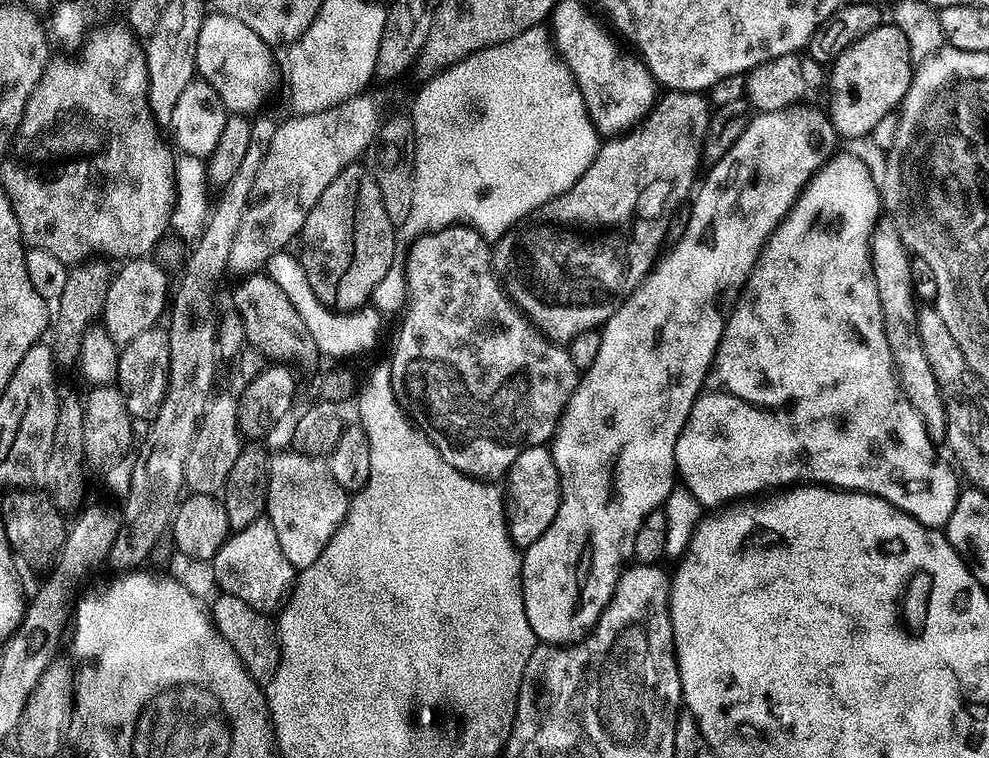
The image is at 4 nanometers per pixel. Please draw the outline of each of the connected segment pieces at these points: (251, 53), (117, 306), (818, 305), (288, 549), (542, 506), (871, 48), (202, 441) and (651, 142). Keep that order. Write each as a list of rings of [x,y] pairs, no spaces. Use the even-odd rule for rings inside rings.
[[[213,11],[200,22],[195,50],[199,79],[220,95],[229,113],[256,114],[261,111],[259,108],[276,84],[276,64],[272,61],[273,49],[262,42],[262,38],[258,38],[250,26],[238,22],[238,18]]]
[[[152,258],[125,260],[117,268],[120,269],[117,272],[115,269],[114,275],[108,282],[102,326],[117,346],[123,346],[129,344],[143,328],[153,327],[159,321],[156,319],[160,315],[161,317],[165,315],[166,301],[170,296],[170,284],[168,288],[168,276],[164,273],[167,271]]]
[[[840,150],[829,157],[809,178],[808,184],[801,189],[800,196],[793,201],[792,208],[784,215],[784,220],[765,242],[760,256],[756,259],[756,265],[744,284],[743,292],[732,305],[710,370],[696,395],[694,406],[690,406],[686,426],[682,426],[682,434],[678,434],[678,446],[674,446],[674,462],[679,483],[688,488],[694,498],[698,498],[701,506],[722,506],[729,500],[757,493],[754,491],[768,486],[776,488],[799,482],[815,482],[850,492],[874,494],[910,514],[928,528],[943,529],[950,514],[954,514],[954,502],[962,491],[961,477],[951,463],[939,464],[936,461],[937,445],[926,434],[924,419],[920,417],[918,410],[914,410],[914,406],[910,406],[892,367],[890,342],[886,342],[882,306],[878,302],[878,286],[874,286],[874,270],[870,258],[870,238],[876,228],[876,221],[881,219],[881,216],[880,189],[874,172],[872,176],[867,162],[862,157],[851,156],[850,153]]]
[[[295,450],[280,452],[273,455],[268,464],[268,502],[266,505],[266,518],[274,526],[278,534],[278,542],[282,545],[282,550],[286,553],[286,558],[296,569],[310,566],[310,562],[318,559],[318,554],[326,550],[330,538],[338,530],[338,526],[346,518],[348,513],[348,501],[350,494],[338,486],[334,474],[330,474],[330,466],[327,459],[318,456],[307,456]]]
[[[539,444],[522,450],[510,466],[506,483],[508,533],[516,547],[523,550],[546,534],[546,526],[550,526],[550,522],[554,522],[554,514],[558,514],[560,475],[554,466],[551,447]]]
[[[882,22],[874,30],[870,30],[870,34],[862,34],[862,38],[858,38],[858,42],[854,42],[846,50],[842,50],[842,54],[838,54],[838,58],[833,60],[830,65],[832,73],[828,76],[828,110],[826,108],[826,116],[832,121],[837,137],[844,138],[849,136],[850,139],[856,140],[859,136],[868,136],[888,115],[891,117],[893,113],[899,109],[900,103],[904,100],[904,96],[908,93],[908,87],[912,81],[912,73],[914,71],[914,61],[910,54],[910,48],[906,42],[906,34],[902,34],[902,30],[898,30],[898,26],[891,22]]]
[[[213,395],[208,400],[204,413],[196,426],[196,433],[190,442],[190,454],[186,454],[184,467],[184,486],[189,493],[206,494],[219,493],[225,482],[230,478],[230,470],[234,462],[238,462],[242,451],[242,433],[236,414],[238,400],[233,396]]]
[[[665,91],[643,123],[629,131],[623,138],[608,138],[601,143],[594,162],[588,167],[586,174],[582,174],[582,178],[578,178],[578,182],[574,182],[574,186],[570,186],[570,190],[566,190],[562,195],[556,196],[550,202],[546,202],[537,212],[531,212],[528,216],[525,216],[503,238],[495,241],[490,252],[492,271],[500,280],[500,285],[504,288],[509,300],[524,313],[529,323],[537,328],[544,337],[553,342],[567,342],[573,340],[578,334],[599,329],[616,313],[620,303],[652,271],[662,252],[664,235],[668,233],[668,221],[672,219],[674,210],[676,210],[672,208],[678,207],[684,198],[686,200],[697,183],[698,175],[696,176],[696,171],[702,168],[701,147],[704,135],[707,132],[709,119],[710,106],[701,93]]]

